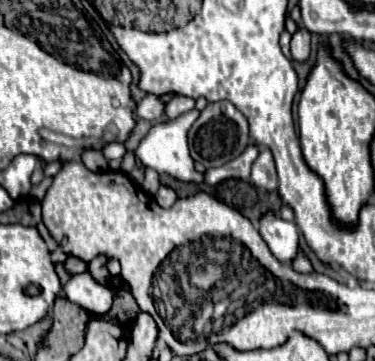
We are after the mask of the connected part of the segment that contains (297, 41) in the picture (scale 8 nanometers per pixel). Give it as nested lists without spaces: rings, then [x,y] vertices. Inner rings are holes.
[[[298,27],[298,31],[292,35],[290,41],[290,49],[292,49],[292,57],[296,61],[306,61],[310,57],[310,31]]]

